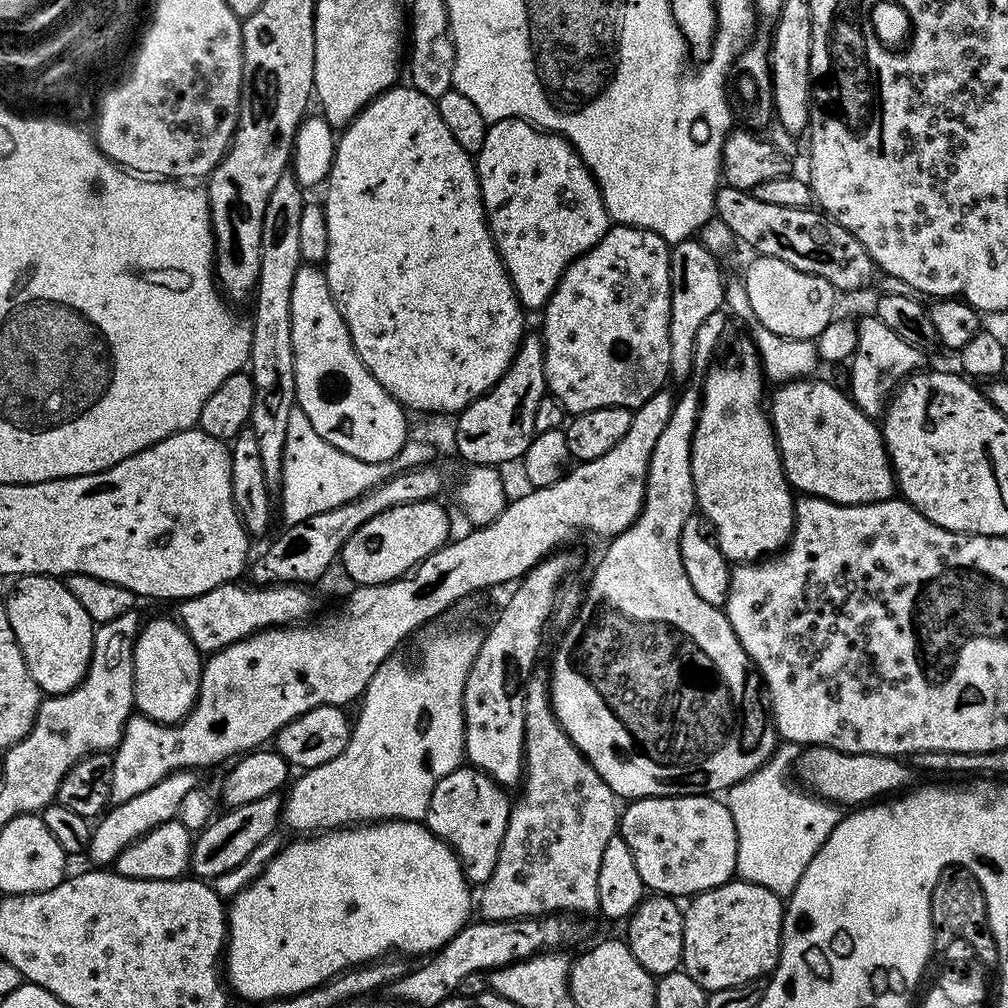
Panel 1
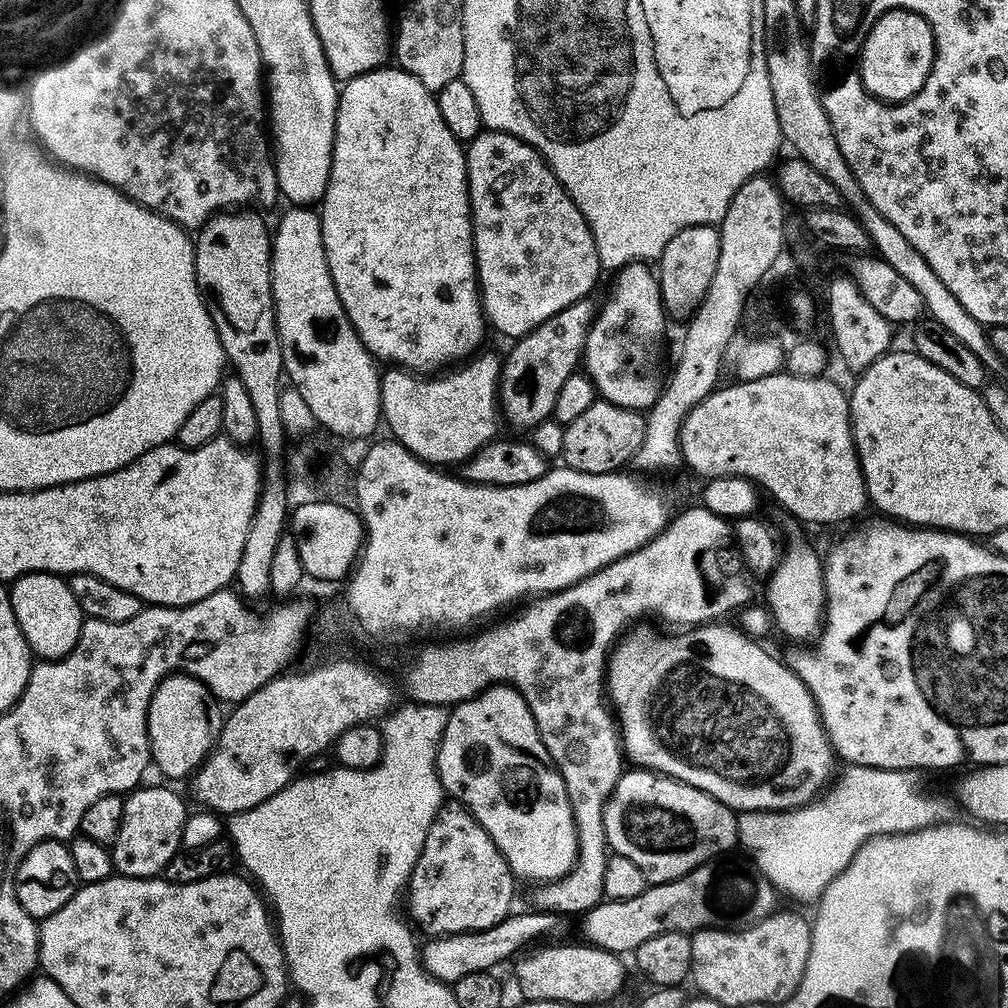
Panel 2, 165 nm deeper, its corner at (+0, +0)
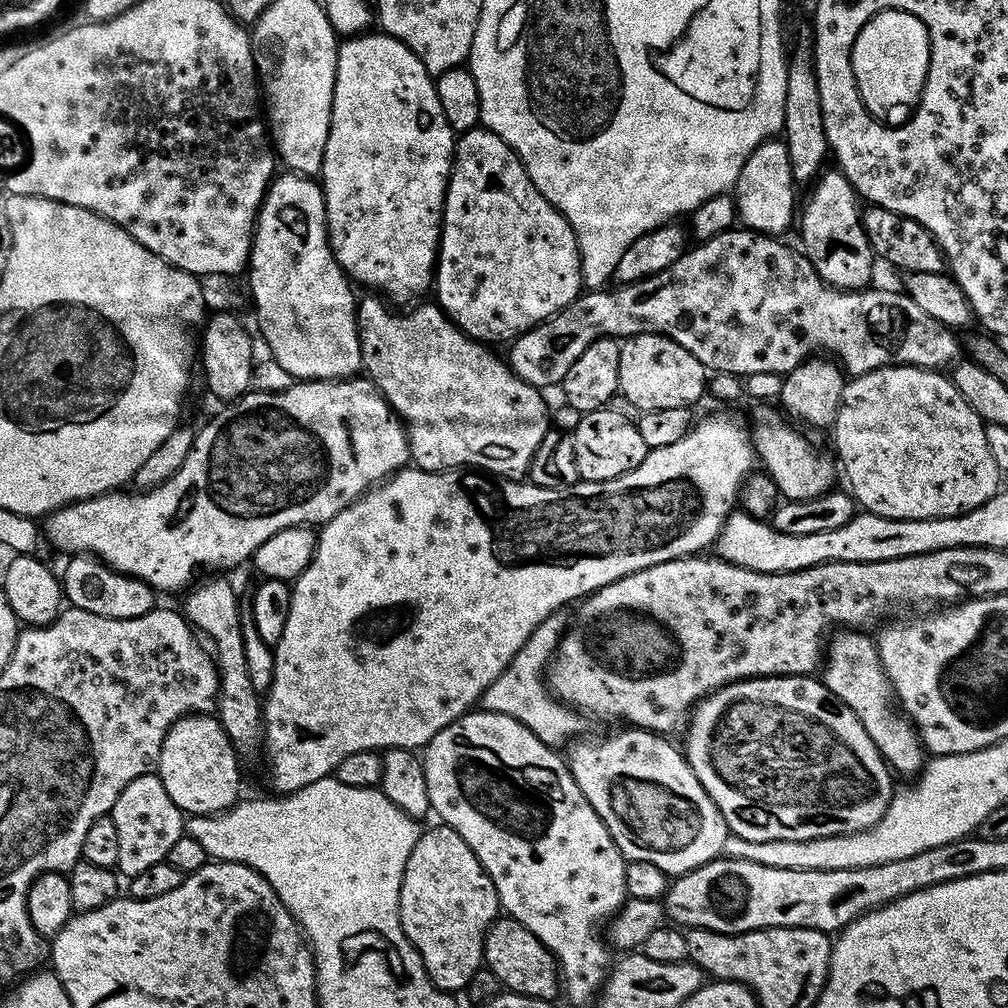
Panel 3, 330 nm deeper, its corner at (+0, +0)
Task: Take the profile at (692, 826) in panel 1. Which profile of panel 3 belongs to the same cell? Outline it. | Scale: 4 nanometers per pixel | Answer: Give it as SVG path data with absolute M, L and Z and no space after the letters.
M633 727L624 731L628 732L608 736L597 744L577 743L577 748L573 750L572 757L567 757L566 763L586 802L594 806L606 830L610 830L610 838L614 838L625 861L654 862L658 870L675 878L716 859L723 853L730 833L720 807L712 801L710 794L706 794L702 782L698 782L683 751L677 745L675 748L668 741L671 739L663 735Z

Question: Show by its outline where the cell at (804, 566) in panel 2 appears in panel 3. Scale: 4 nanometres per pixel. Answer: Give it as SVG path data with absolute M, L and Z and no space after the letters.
M836 630L831 633L826 644L826 659L822 664L822 679L841 702L854 710L858 722L862 722L866 734L870 734L889 769L896 774L901 772L909 778L915 777L926 763L920 734L915 724L898 710L892 684L876 651L876 640L864 635L868 634L860 630Z

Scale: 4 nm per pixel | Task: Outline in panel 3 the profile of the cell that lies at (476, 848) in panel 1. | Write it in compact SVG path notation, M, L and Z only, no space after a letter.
M446 823L437 825L437 828L425 827L421 831L418 842L414 842L414 850L410 850L410 858L406 858L400 887L400 921L406 938L422 958L432 985L449 994L460 994L484 964L484 935L501 915L502 909L498 890L494 890L494 882L490 882L490 874L486 874L474 850L466 846L462 834Z

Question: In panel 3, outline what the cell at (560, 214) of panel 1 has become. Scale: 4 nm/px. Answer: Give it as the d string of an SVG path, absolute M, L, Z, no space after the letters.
M483 126L471 128L469 132L459 133L454 144L452 172L448 175L448 189L444 199L444 222L440 225L440 251L436 254L434 265L435 292L434 300L441 311L466 335L481 342L491 342L490 340L511 342L526 330L538 326L542 321L549 320L554 313L562 311L582 292L580 251L570 222L566 222L564 215L553 204L546 202L546 198L542 198L542 194L534 186L534 182L530 182L518 154L514 154L514 150L510 150L510 146L506 146L506 142L502 142L502 138L498 138L498 134L494 134L490 129Z

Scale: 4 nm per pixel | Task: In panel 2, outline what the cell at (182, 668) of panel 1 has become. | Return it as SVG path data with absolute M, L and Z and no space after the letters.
M173 674L160 682L152 695L148 711L148 741L152 751L152 764L160 767L162 775L169 776L172 780L180 780L183 776L188 778L207 760L209 752L216 747L220 731L224 728L225 713L220 712L220 708L221 701L212 695L204 683L192 676Z

